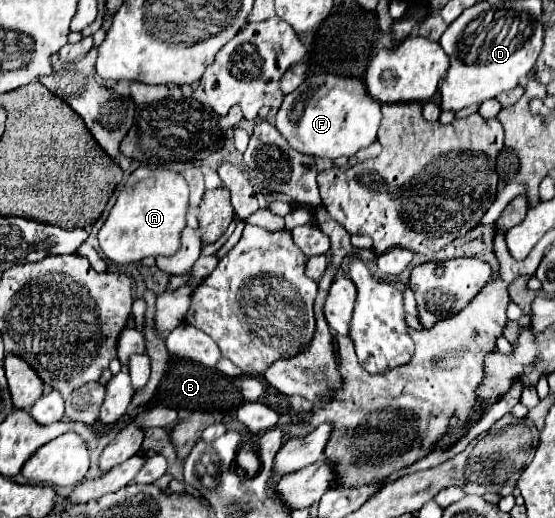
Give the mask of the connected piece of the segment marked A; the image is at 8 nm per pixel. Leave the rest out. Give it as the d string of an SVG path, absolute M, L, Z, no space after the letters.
M138 167L120 191L108 219L104 221L98 241L106 259L116 265L138 263L144 257L174 255L180 247L180 233L186 227L188 185L180 173L168 169Z

